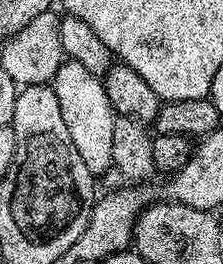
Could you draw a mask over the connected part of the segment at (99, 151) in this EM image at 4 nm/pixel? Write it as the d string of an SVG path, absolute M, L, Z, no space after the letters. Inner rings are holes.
M65 60L56 73L54 89L62 108L62 120L66 120L66 128L70 128L70 140L74 140L78 156L82 156L86 168L90 168L94 176L106 173L112 166L110 143L117 115L106 96L103 81L97 75L86 72L82 64Z

